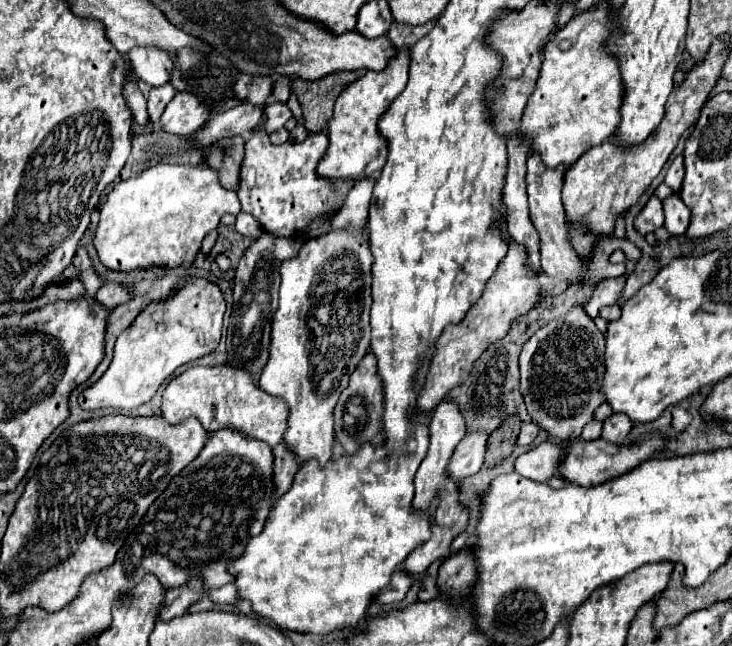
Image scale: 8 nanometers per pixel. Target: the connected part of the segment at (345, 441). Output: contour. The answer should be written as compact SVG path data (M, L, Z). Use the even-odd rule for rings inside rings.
M365 353L365 357L359 361L357 369L353 371L349 385L341 391L339 401L335 405L333 411L333 419L335 419L335 435L341 441L345 453L353 453L359 443L383 443L383 435L381 435L381 403L383 403L383 395L381 395L381 381L377 379L377 371L375 371L375 355L373 353Z

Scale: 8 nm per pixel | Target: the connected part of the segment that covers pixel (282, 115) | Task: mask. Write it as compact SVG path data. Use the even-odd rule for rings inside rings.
M275 101L271 105L265 105L265 113L267 113L267 121L265 121L265 131L267 133L285 127L285 123L289 119L293 119L293 113L291 113L289 105L287 103L281 103L281 101Z

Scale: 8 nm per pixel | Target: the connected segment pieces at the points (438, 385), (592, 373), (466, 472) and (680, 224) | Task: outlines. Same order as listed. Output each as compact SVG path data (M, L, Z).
M511 241L509 245L511 247L505 259L497 267L495 275L487 281L479 301L469 309L469 313L461 323L447 327L439 337L435 355L431 359L431 369L427 375L425 389L419 395L421 411L431 411L433 407L437 407L437 403L443 401L443 397L451 391L453 385L463 383L463 379L469 375L481 351L485 351L485 347L489 347L491 343L501 339L501 335L505 335L511 319L515 319L517 315L529 311L533 305L539 303L539 283L535 273L529 271L529 267L525 267L525 251L521 251L521 247L517 247Z
M583 305L543 325L525 345L519 357L521 395L531 419L553 439L577 439L593 411L605 401L601 391L605 373L605 335L597 329Z
M475 431L469 433L455 449L451 463L449 463L449 475L455 479L465 479L473 473L477 473L485 463L485 451L487 451L487 431Z
M679 193L669 195L663 199L663 209L665 209L665 227L671 235L683 235L689 227L691 221L691 211L679 197Z

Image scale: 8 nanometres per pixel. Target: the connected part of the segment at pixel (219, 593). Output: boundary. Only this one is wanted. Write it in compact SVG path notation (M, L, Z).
M229 583L225 587L219 587L219 589L213 589L209 591L209 597L215 601L215 603L237 603L237 587L235 583Z

